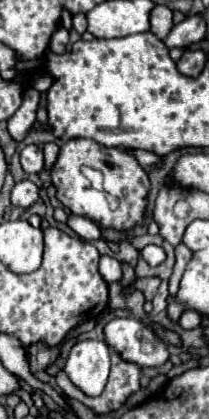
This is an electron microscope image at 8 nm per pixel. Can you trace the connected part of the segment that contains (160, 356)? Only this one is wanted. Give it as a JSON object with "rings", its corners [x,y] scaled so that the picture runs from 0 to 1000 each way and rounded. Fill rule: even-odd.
{"rings":[[[545,757],[498,776],[507,819],[622,866],[660,876],[775,876],[813,842],[794,823],[689,771],[603,757]]]}

